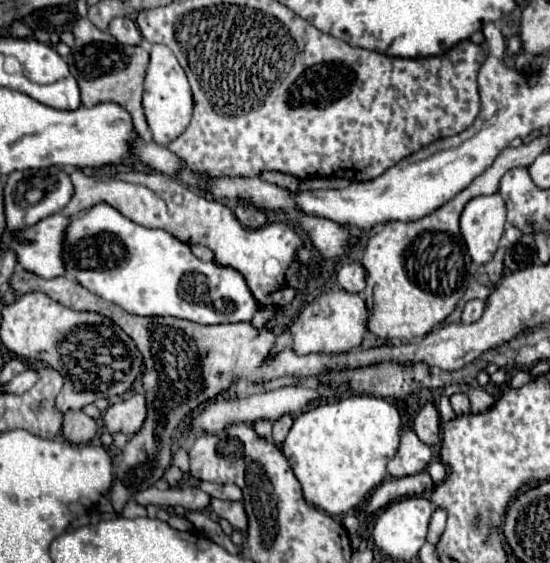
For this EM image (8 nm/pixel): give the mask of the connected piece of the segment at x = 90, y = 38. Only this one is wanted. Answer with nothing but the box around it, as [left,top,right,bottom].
[67,19,153,143]

